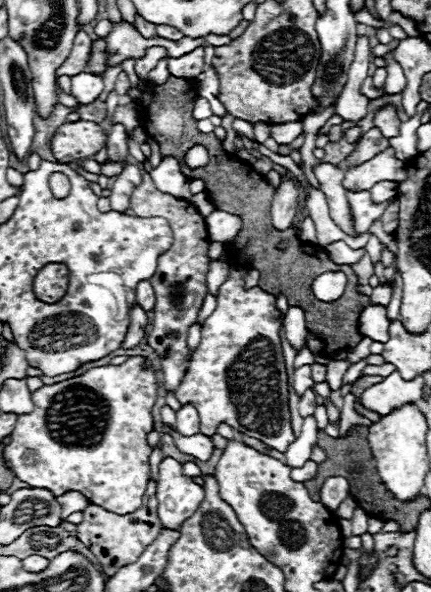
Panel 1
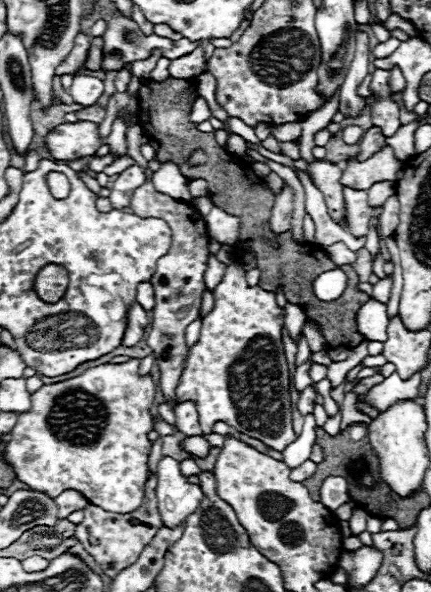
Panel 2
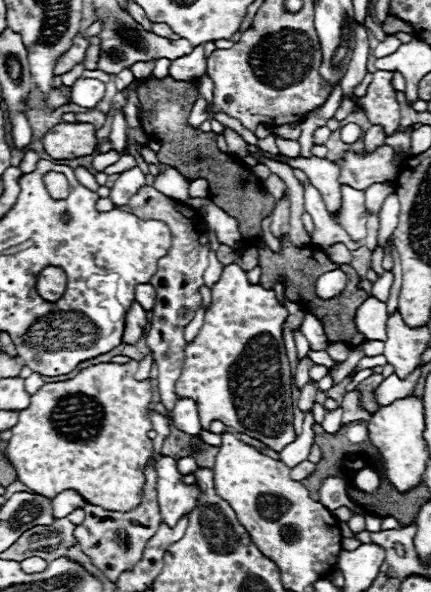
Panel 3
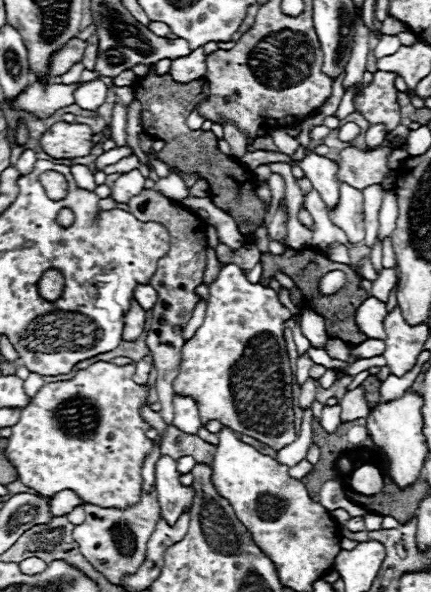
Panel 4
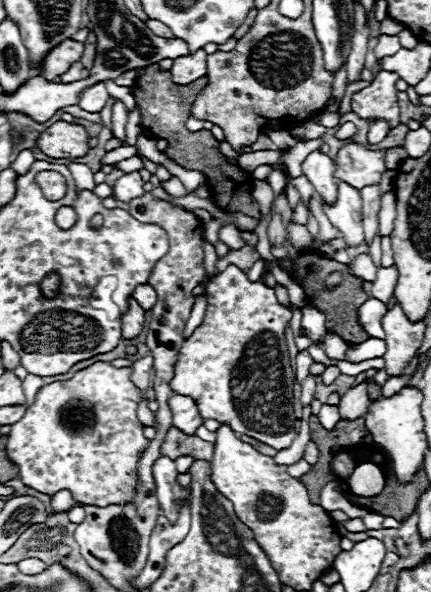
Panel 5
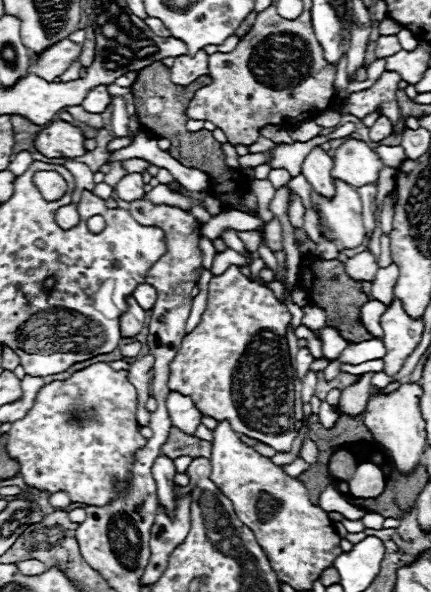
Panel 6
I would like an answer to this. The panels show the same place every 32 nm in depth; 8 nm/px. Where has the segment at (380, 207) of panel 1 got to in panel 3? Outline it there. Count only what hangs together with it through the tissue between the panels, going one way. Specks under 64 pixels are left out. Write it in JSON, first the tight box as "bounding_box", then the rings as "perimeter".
{"bounding_box":[332,184,366,242],"perimeter":[[[342,184],[342,204],[336,216],[332,216],[336,224],[340,224],[354,242],[364,240],[366,236],[366,208],[364,208],[364,192]]]}

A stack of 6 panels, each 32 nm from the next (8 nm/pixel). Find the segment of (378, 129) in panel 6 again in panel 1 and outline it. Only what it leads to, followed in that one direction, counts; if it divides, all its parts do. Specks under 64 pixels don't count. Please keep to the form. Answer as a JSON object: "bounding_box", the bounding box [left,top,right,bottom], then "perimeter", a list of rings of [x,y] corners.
{"bounding_box":[344,128,388,166],"perimeter":[[[370,128],[368,132],[362,134],[362,138],[358,140],[356,150],[344,162],[346,162],[346,166],[362,164],[362,162],[370,160],[372,156],[376,156],[376,152],[382,152],[384,148],[388,148],[388,140],[380,134],[378,128]]]}

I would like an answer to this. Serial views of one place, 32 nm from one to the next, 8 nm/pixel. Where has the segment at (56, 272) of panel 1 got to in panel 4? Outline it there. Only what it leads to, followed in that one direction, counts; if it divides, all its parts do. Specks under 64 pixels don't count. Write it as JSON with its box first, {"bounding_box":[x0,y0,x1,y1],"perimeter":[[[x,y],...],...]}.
{"bounding_box":[38,270,64,300],"perimeter":[[[58,270],[44,272],[44,276],[38,282],[38,290],[46,300],[56,300],[62,294],[62,286],[64,286],[64,278]]]}

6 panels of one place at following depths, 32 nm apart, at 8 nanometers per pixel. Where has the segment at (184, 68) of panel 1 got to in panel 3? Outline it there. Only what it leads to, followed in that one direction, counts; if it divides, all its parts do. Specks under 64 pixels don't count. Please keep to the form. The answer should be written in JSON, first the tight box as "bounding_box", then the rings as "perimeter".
{"bounding_box":[170,46,206,80],"perimeter":[[[198,46],[190,54],[172,60],[170,64],[170,76],[174,80],[196,80],[202,74],[206,74],[206,56],[204,48]]]}

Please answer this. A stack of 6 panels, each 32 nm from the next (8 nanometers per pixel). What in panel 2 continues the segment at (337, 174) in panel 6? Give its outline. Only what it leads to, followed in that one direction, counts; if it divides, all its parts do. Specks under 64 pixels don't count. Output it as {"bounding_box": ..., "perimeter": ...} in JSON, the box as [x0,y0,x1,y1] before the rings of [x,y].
{"bounding_box":[340,146,402,190],"perimeter":[[[384,146],[380,152],[362,162],[356,158],[348,158],[340,182],[348,188],[368,190],[372,184],[380,180],[396,182],[402,178],[402,174],[402,162],[394,156],[394,150],[390,146]]]}

